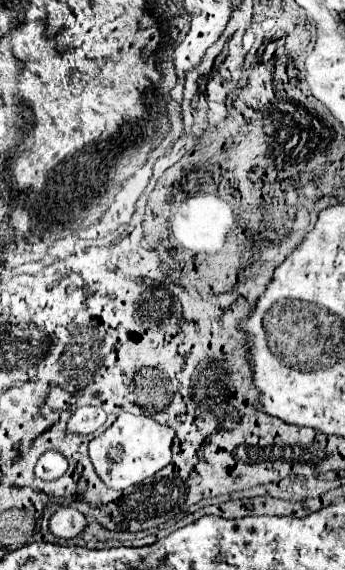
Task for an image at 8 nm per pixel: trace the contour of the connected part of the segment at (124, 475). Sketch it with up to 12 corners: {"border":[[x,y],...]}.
{"border":[[121,414],[89,442],[111,488],[171,462],[173,428]]}

